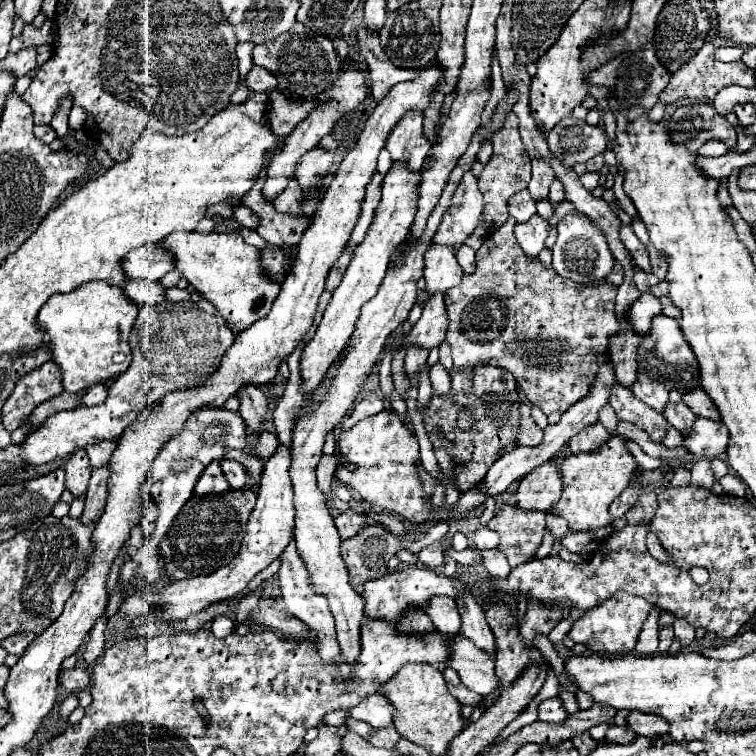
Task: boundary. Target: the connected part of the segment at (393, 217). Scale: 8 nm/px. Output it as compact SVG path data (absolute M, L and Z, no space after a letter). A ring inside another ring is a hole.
M393 165L389 169L389 173L385 175L383 197L381 197L381 203L375 211L373 223L371 223L363 243L353 251L353 259L343 275L343 281L333 291L333 299L329 301L329 305L323 313L323 321L319 323L313 339L305 345L305 349L301 353L301 377L303 377L301 391L303 393L307 393L309 389L313 391L319 385L319 381L327 375L331 363L339 357L339 353L347 345L349 337L353 335L353 327L355 327L357 317L361 313L361 305L377 293L377 289L387 273L391 255L407 239L409 225L413 223L413 217L417 211L417 185L419 185L419 181L421 181L421 175L407 171L405 165Z

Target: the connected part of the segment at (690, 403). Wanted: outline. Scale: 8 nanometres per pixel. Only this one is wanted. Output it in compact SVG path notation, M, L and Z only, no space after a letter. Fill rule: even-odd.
M701 387L685 393L683 395L683 403L687 407L691 407L697 417L707 417L707 419L717 419L717 421L721 419L721 415L717 413L717 407L713 405L711 397Z

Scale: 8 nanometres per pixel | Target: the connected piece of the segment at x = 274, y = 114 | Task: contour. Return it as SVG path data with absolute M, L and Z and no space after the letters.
M273 91L269 95L269 105L267 105L267 121L269 127L275 135L287 137L293 133L299 121L309 117L313 113L313 105L317 105L315 99L291 99L285 97L283 93Z

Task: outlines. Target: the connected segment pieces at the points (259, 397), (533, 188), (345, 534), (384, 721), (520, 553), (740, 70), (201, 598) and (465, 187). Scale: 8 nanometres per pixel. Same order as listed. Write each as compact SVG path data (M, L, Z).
M243 385L237 391L237 397L241 401L239 413L245 419L251 433L259 433L261 423L267 417L267 397L257 385Z
M533 161L533 177L531 177L529 187L527 187L531 197L535 201L537 199L547 199L553 179L555 179L555 173L545 161Z
M349 509L349 511L339 513L335 517L335 525L339 529L341 539L349 539L349 537L353 537L353 535L359 533L359 529L365 525L365 519L359 513L355 513L353 509Z
M379 693L363 699L359 705L349 709L353 719L369 723L373 729L383 729L385 725L393 725L393 705Z
M505 503L501 505L499 513L487 523L489 529L497 531L499 535L499 551L505 553L507 561L511 567L517 567L525 561L529 561L537 547L541 545L541 539L543 539L543 533L545 533L545 511L525 511L525 509L517 509L517 505L513 503Z
M707 39L705 45L697 51L697 55L683 65L679 71L675 71L671 75L669 85L661 91L659 101L663 103L675 103L677 99L693 99L697 103L711 103L715 99L715 95L729 85L741 85L741 87L755 87L755 69L749 69L743 61L735 61L735 63L723 63L719 59L715 59L715 43L713 39Z
M279 445L273 457L269 457L269 461L265 463L265 469L259 481L259 499L247 521L247 533L243 537L239 553L233 557L231 563L227 563L225 567L219 567L211 575L181 579L181 581L173 581L165 585L157 593L159 601L163 603L149 607L151 619L163 621L163 623L183 621L199 611L205 611L213 603L231 599L237 593L241 593L259 571L263 571L273 559L277 559L283 553L287 543L293 539L293 523L295 523L293 483L289 477L289 469L291 469L291 449L285 445Z
M465 171L453 193L453 205L445 211L441 225L433 237L433 245L453 245L463 243L475 229L479 215L483 211L483 197L477 189L477 177Z

